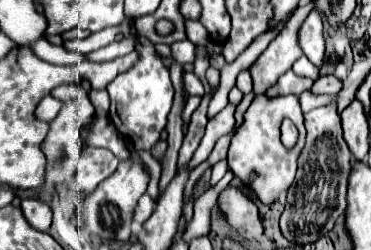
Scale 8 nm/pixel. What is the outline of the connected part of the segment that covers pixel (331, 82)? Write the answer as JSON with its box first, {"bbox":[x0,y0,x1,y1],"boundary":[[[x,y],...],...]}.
{"bbox":[310,76,342,94],"boundary":[[[322,76],[314,82],[314,86],[310,88],[312,94],[332,94],[332,90],[340,90],[342,82],[336,76]]]}

